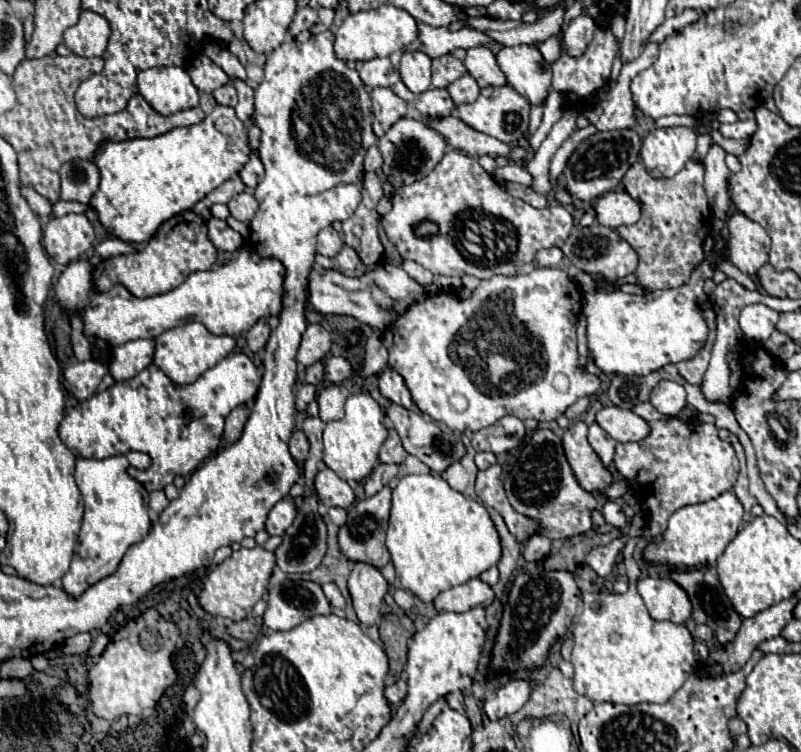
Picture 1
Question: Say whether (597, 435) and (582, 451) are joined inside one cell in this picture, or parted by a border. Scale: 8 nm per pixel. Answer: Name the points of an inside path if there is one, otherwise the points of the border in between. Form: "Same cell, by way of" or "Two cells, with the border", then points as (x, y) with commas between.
Two cells, with the border (588, 427), (589, 443), (593, 446), (595, 453), (599, 455), (601, 461), (603, 461), (603, 463), (609, 468)

